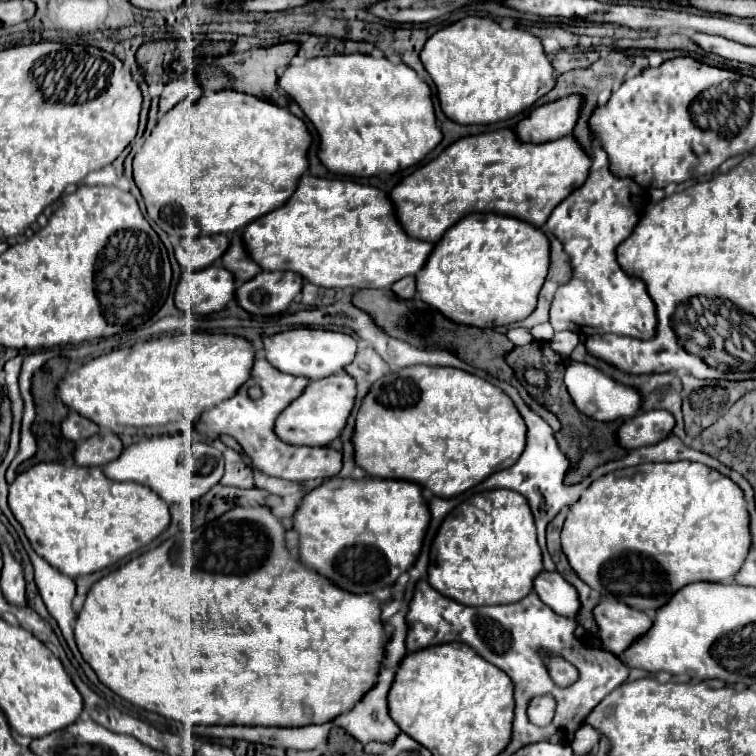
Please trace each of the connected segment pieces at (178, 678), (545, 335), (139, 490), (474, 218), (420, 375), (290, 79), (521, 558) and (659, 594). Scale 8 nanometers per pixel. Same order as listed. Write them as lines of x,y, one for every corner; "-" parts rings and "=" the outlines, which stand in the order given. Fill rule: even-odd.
240,506
222,514
204,530
194,532
190,538
172,536
154,550
132,558
124,566
116,568
108,576
92,584
86,594
86,602
78,614
74,626
76,646
82,658
96,672
98,680
108,686
114,694
128,700
134,706
156,712
164,718
178,720
186,726
196,724
242,724
242,726
308,726
324,724
338,714
354,708
354,704
372,688
378,680
378,670
384,658
384,644
388,640
382,620
380,604
370,594
350,594
340,590
328,578
300,564
300,560
290,558
284,546
284,528
280,520
262,506
=
544,322
544,324
536,326
536,328
530,328
530,336
534,340
540,340
540,342
548,342
552,338
552,334
554,334
554,330
552,330
552,326
548,322
=
40,462
18,474
8,488
8,504
14,518
22,524
34,552
44,556
50,566
70,578
90,574
118,562
126,554
152,542
170,524
168,504
162,502
162,498
158,498
150,488
136,482
114,482
104,476
102,468
82,468
76,464
66,466
56,462
=
470,214
450,226
440,242
436,242
432,256
428,256
422,272
416,274
416,292
422,302
440,310
446,318
478,328
508,326
528,318
538,300
550,262
550,242
540,228
532,228
512,216
502,214
=
412,366
390,370
364,396
352,436
354,460
368,476
402,478
428,488
438,498
458,496
490,474
510,468
526,446
526,424
514,402
494,384
458,368
=
332,54
332,56
318,56
318,58
312,58
308,60
306,64
302,66
286,66
278,78
278,86
288,92
288,96
302,108
302,112
308,116
308,120
314,124
318,136
320,136
320,148
318,148
318,158
320,162
328,168
328,171
332,174
350,174
350,176
374,176
374,174
380,174
380,172
400,172
400,170
406,170
410,166
416,166
418,162
422,162
422,158
432,152
440,140
442,140
442,132
436,124
436,118
434,118
434,108
432,108
432,100
430,100
430,88
428,84
410,68
406,66
404,62
400,64
394,64
390,62
388,58
374,58
370,54
=
486,490
474,492
462,504
458,504
440,524
428,564
428,582
436,592
446,598
454,598
466,606
486,606
486,604
506,604
522,600
532,590
532,580
536,572
542,572
542,554
536,542
536,528
530,506
526,498
510,490
=
670,462
670,464
640,464
638,468
624,468
624,470
616,470
610,472
598,480
594,480
580,496
580,500
570,508
566,522
562,526
562,552
566,554
570,566
574,568
574,572
580,576
580,580
584,580
590,588
594,588
596,592
602,594
602,598
606,600
618,600
624,602
632,608
638,608
642,612
652,612
658,610
662,604
666,604
666,600
680,590
682,586
690,584
690,582
720,582
726,580
730,576
734,576
742,562
746,560
746,552
750,548
750,518
748,518
748,510
746,510
746,502
744,502
744,494
742,490
726,476
718,474
716,470
698,464
698,462

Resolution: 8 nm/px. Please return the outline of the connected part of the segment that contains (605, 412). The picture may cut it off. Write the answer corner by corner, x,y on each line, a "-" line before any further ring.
582,362
568,364
564,382
568,386
568,392
570,392
576,408
594,420
602,420
602,422
612,422
616,418
624,420
624,418
636,416
640,410
640,404
642,404
642,396
634,388
624,386
624,384
612,380
610,376
606,376
604,372
600,372
598,368
582,364

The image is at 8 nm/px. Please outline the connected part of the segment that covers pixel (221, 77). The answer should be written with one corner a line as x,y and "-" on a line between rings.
282,42
282,44
270,46
270,48
254,48
254,50
248,50
242,54
230,54
230,56
220,58
218,64
212,64
210,72
204,72
204,78
200,84
204,86
204,90
234,88
234,90
240,90
244,94
254,94
258,98
276,102
278,106
286,106
286,100
276,90
276,78
278,78
276,68
280,64
286,66
288,60
292,60
292,56
296,56
296,52
298,52
298,44

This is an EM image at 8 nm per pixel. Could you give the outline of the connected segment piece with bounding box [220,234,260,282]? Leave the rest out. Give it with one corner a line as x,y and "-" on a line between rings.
240,234
232,236
230,248
224,252
220,262
222,262
224,268
234,272
234,278
240,280
240,282
250,280
250,278
254,278
260,272
260,266
248,256
248,252
246,252
242,240
240,240

